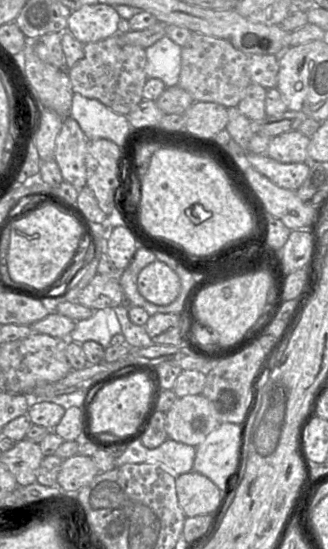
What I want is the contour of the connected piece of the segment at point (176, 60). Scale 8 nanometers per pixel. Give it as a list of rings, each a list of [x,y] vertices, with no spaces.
[[[167,36],[148,47],[145,50],[147,79],[160,79],[166,87],[178,85],[181,72],[181,49],[182,47]]]

